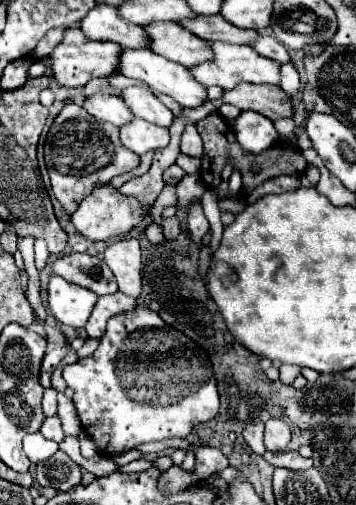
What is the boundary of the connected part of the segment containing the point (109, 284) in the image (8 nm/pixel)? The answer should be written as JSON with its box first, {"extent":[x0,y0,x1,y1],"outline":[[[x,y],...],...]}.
{"extent":[53,254,117,296],"outline":[[[69,254],[53,262],[53,276],[61,276],[73,284],[105,296],[117,292],[117,280],[105,260],[89,254]]]}

